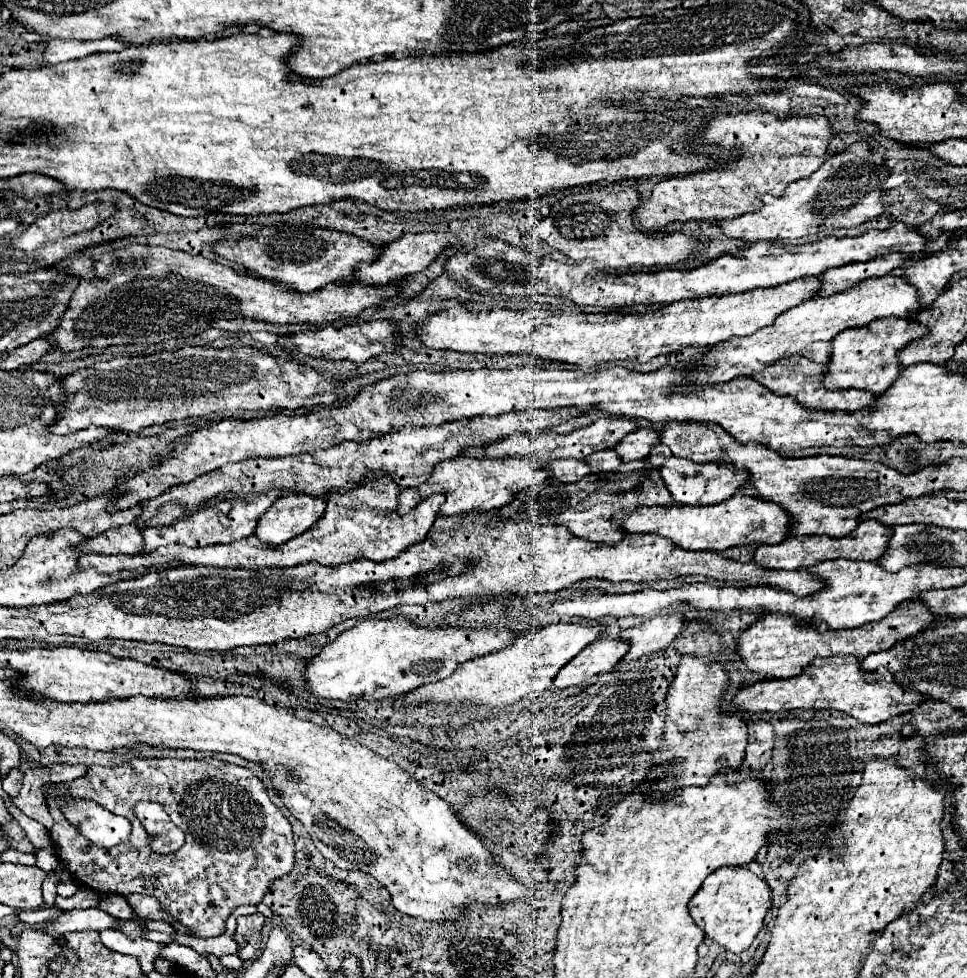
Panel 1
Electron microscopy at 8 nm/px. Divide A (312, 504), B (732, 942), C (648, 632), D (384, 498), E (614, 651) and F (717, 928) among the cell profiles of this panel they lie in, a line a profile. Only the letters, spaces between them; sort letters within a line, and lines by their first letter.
A
B F
C
D
E

